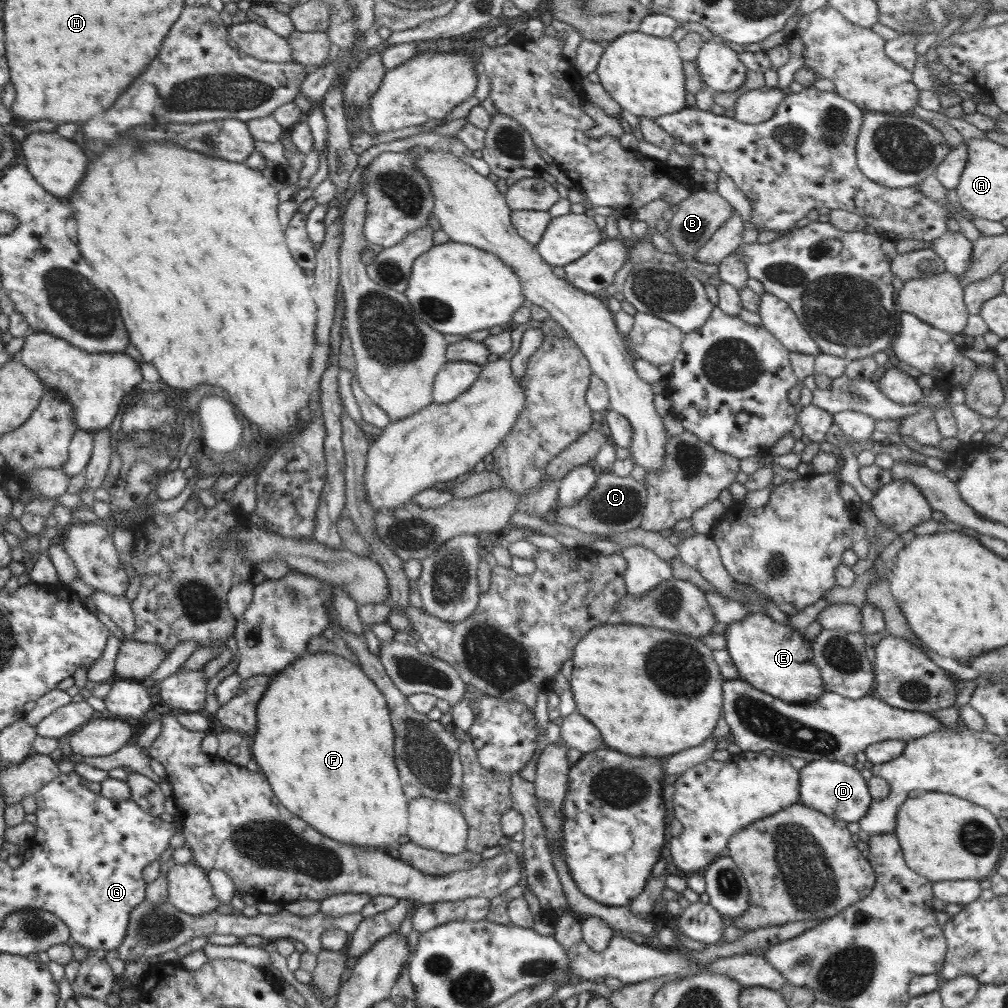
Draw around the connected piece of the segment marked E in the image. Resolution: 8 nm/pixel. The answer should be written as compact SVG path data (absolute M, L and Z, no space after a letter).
M766 611L750 613L744 620L729 624L724 633L726 652L730 654L740 678L787 703L809 703L824 693L818 667L813 664L810 641L803 631L792 629L770 618Z

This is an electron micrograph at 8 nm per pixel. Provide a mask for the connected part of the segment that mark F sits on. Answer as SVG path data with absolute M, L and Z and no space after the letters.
M304 652L298 660L294 660L290 666L286 666L282 672L272 676L271 682L267 684L266 692L262 695L260 702L256 704L256 727L254 739L250 741L252 758L262 768L262 773L268 778L274 796L286 806L290 812L300 816L304 822L314 826L320 834L333 838L336 842L348 845L366 845L367 848L378 848L380 850L397 847L398 838L407 834L408 830L408 799L404 797L401 778L398 774L399 768L394 762L395 735L392 729L390 712L387 702L378 687L358 666L342 656L331 652Z

